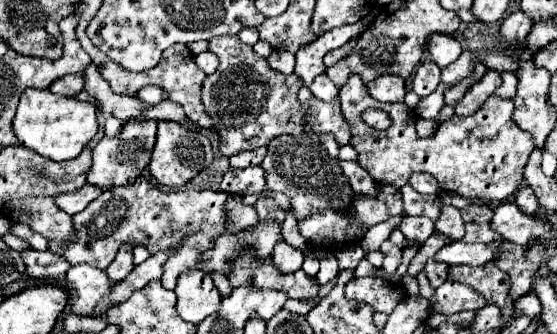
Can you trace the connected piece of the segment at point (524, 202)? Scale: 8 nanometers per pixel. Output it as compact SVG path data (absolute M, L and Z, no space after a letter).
M522 186L516 196L514 196L514 202L520 206L520 210L528 216L536 216L540 212L540 206L536 202L536 196L532 194L532 188L530 186Z

